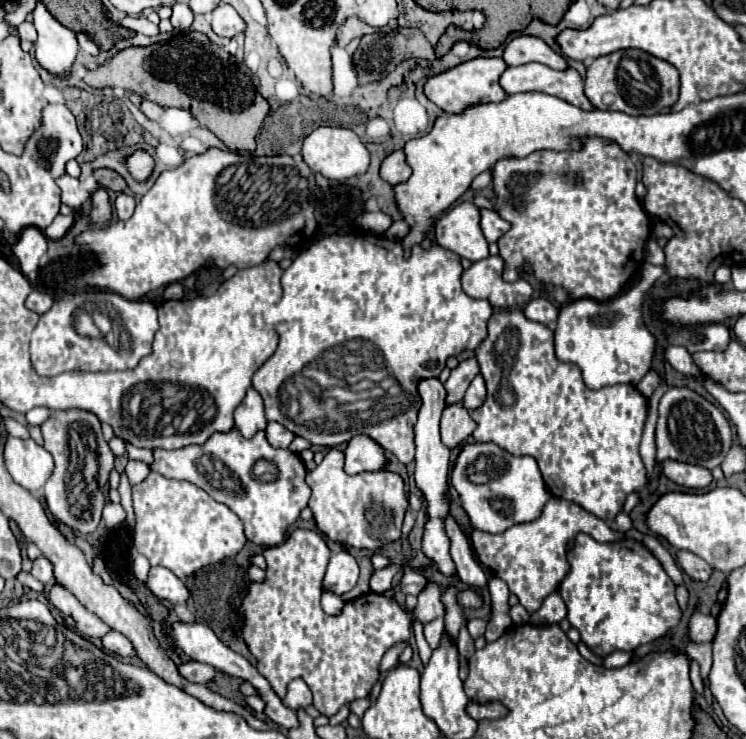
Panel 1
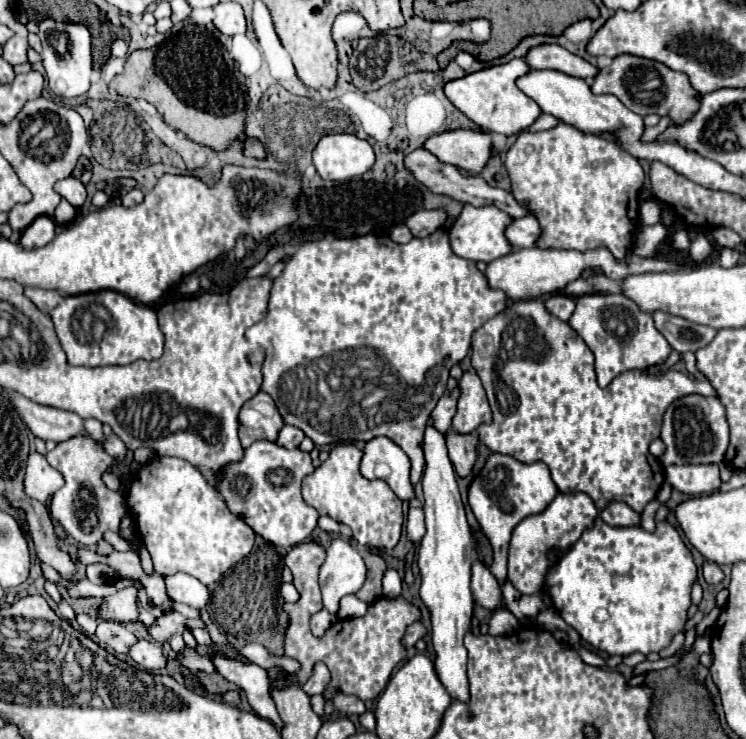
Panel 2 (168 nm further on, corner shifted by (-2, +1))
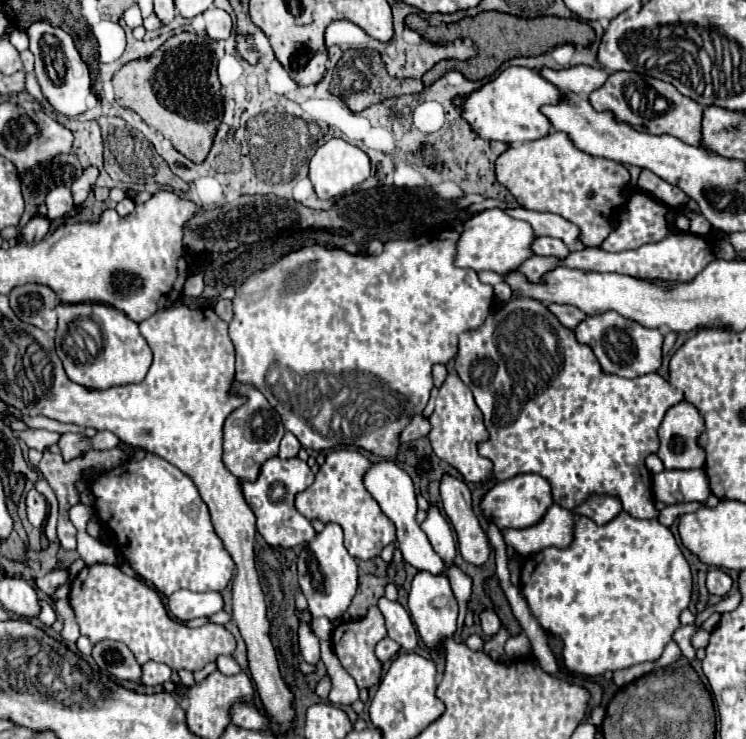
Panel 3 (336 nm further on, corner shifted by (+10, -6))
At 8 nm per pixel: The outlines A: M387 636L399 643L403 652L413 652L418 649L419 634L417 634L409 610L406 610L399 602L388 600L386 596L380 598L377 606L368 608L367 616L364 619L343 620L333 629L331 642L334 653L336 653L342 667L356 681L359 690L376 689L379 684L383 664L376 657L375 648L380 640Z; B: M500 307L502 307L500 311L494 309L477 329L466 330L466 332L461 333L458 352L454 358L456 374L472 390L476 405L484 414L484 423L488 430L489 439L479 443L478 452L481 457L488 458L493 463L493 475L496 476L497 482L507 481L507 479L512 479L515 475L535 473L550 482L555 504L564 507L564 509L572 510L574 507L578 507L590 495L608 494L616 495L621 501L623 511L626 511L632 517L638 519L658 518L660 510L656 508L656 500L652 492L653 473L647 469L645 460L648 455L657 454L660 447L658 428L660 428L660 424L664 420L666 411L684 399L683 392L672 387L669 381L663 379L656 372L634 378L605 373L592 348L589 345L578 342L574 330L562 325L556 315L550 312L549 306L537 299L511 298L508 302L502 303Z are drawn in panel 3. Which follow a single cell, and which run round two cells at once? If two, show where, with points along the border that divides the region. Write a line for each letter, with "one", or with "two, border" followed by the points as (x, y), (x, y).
A: two, border (377, 606), (376, 608), (384, 619), (387, 635)
B: one

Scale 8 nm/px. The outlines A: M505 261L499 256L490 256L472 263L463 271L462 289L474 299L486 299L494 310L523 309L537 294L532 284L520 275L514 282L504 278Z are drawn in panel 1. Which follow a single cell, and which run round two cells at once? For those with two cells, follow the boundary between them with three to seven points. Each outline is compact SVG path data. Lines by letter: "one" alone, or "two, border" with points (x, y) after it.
A: one

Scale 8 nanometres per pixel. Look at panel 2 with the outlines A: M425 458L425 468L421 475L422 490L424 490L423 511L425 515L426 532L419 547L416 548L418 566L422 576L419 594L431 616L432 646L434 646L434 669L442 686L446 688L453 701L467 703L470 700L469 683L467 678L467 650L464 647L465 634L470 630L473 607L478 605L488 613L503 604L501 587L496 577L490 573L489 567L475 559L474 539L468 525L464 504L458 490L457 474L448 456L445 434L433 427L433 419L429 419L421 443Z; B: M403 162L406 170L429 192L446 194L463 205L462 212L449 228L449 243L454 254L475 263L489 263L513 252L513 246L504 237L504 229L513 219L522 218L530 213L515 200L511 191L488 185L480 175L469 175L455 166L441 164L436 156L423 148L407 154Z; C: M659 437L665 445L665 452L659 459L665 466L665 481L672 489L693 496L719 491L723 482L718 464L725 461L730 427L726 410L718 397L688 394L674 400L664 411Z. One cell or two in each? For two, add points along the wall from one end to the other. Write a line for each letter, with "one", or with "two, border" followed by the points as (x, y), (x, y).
A: two, border (474, 557), (470, 564), (470, 590), (472, 599), (476, 604)
B: two, border (463, 205), (465, 203), (475, 206), (494, 205), (513, 218)
C: two, border (717, 465), (715, 463), (684, 463), (670, 464), (665, 467)

